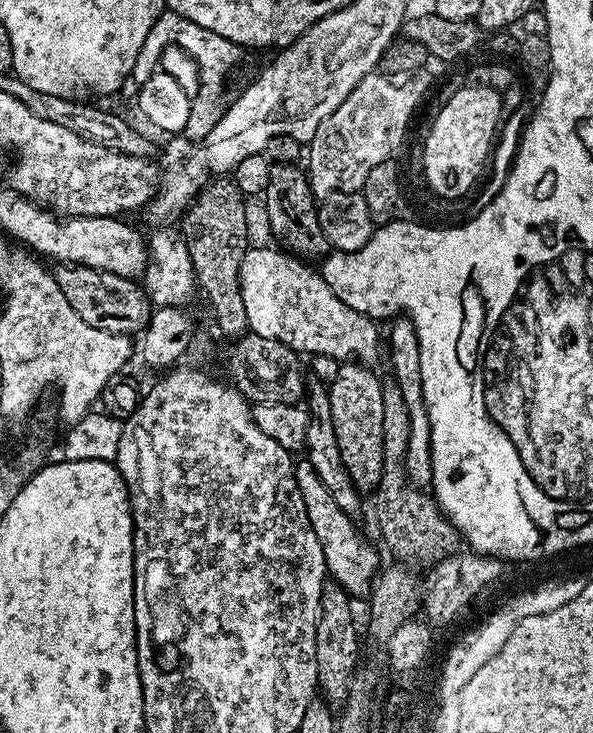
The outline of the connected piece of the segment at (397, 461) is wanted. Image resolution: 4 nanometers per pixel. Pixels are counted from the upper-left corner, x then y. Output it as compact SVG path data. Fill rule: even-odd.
M388 378L382 383L382 434L384 435L384 461L382 482L378 482L376 499L376 524L384 544L401 561L409 565L420 564L423 560L437 562L458 552L462 544L460 531L444 515L435 496L423 488L414 487L408 481L404 469L406 438L410 436L410 416L398 390L395 380Z

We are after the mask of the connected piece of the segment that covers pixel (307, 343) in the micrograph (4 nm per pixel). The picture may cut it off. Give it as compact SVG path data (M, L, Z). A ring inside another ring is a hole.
M252 246L242 258L240 294L249 329L262 338L281 340L298 354L312 352L313 357L329 356L341 362L375 365L375 360L382 356L382 332L376 329L377 321L358 310L350 310L326 286L315 267L276 248Z

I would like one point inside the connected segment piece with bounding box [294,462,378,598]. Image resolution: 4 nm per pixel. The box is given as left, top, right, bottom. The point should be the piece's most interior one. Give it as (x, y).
(349, 562)

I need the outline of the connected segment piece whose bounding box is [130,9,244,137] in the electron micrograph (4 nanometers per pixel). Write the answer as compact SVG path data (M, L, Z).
M165 9L165 12L155 20L154 26L150 26L150 34L146 34L146 42L142 42L142 50L138 50L138 58L134 62L134 70L130 77L131 83L134 82L133 85L139 86L143 84L152 74L158 71L161 53L164 50L164 46L172 38L178 40L182 46L186 44L190 48L190 52L198 56L199 64L202 64L199 72L203 83L200 87L200 92L195 98L191 99L192 108L189 122L192 126L198 126L199 135L203 137L217 125L221 114L225 110L225 101L222 102L224 76L228 75L237 66L242 55L244 55L244 50L239 44L230 42L228 38L224 38L212 30L206 30L205 27L198 26L197 23L182 18L181 15L174 11Z

